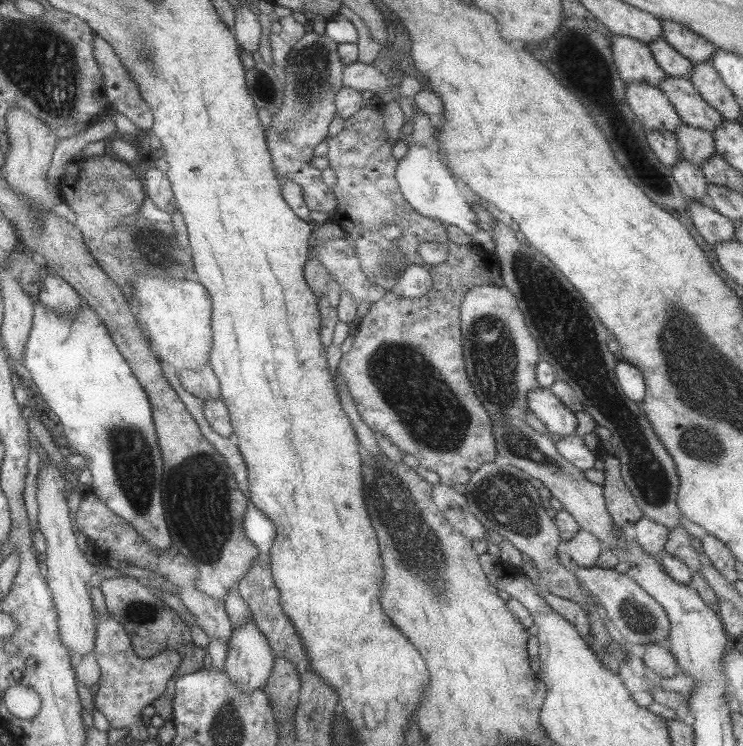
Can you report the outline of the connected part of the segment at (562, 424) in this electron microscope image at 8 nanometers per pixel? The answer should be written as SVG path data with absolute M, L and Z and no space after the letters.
M549 387L529 390L526 394L526 405L529 412L533 412L553 438L576 435L575 413L549 391Z

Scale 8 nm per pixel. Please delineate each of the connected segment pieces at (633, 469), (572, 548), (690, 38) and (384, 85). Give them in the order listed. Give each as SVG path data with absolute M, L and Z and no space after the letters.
M480 200L479 203L483 203L484 207L487 207L488 211L494 216L494 227L490 232L490 236L494 240L494 250L491 255L493 259L497 259L498 270L502 276L502 285L510 290L517 299L517 308L523 316L529 334L533 336L537 344L538 354L543 356L552 366L556 379L563 380L573 390L584 410L589 413L596 424L607 428L612 434L609 441L615 448L615 456L620 462L621 478L627 485L637 506L642 510L643 516L657 524L666 526L668 530L673 527L681 527L677 522L677 518L681 514L675 504L678 476L673 459L669 457L665 447L659 443L658 438L654 435L640 405L629 400L620 388L614 374L614 366L619 356L609 352L606 346L610 337L609 332L599 321L597 313L590 308L590 304L582 298L581 293L571 286L571 283L546 256L543 256L537 250L533 250L530 246L525 246L519 238L516 228L507 218L501 215L497 208L493 208L493 206Z
M579 529L566 541L566 550L563 557L568 557L575 566L590 567L595 564L603 544L586 530Z
M661 19L660 25L662 30L660 36L692 63L707 61L715 52L714 44L691 32L682 24Z
M355 61L345 64L342 68L343 86L354 88L359 92L363 92L363 90L372 90L375 94L388 92L390 83L388 74L375 68L373 64L367 65Z

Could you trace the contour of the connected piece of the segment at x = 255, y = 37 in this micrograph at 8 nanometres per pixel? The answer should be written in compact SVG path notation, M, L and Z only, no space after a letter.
M244 3L234 7L232 33L245 52L253 53L259 44L261 29L258 18Z

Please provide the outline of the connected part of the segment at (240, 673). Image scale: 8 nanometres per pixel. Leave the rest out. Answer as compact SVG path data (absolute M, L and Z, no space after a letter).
M246 619L244 623L234 628L226 644L228 647L223 670L234 685L245 694L254 688L263 690L266 678L272 671L275 655L272 654L265 635L255 626L254 620Z

